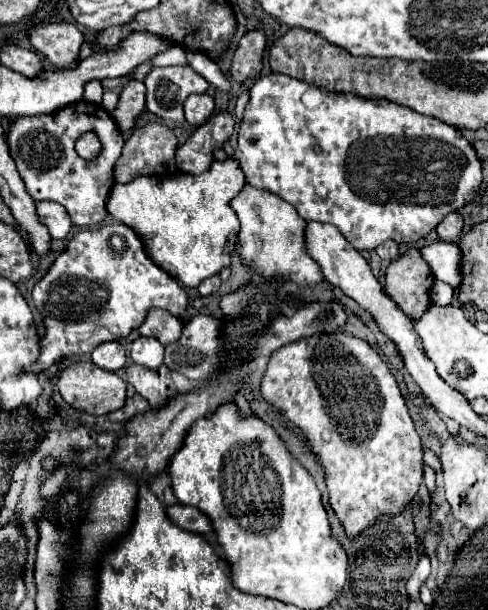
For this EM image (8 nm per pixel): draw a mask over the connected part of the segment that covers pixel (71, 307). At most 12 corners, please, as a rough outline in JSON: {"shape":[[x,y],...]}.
{"shape":[[126,224],[74,234],[32,300],[28,374],[130,336],[186,290]]}

